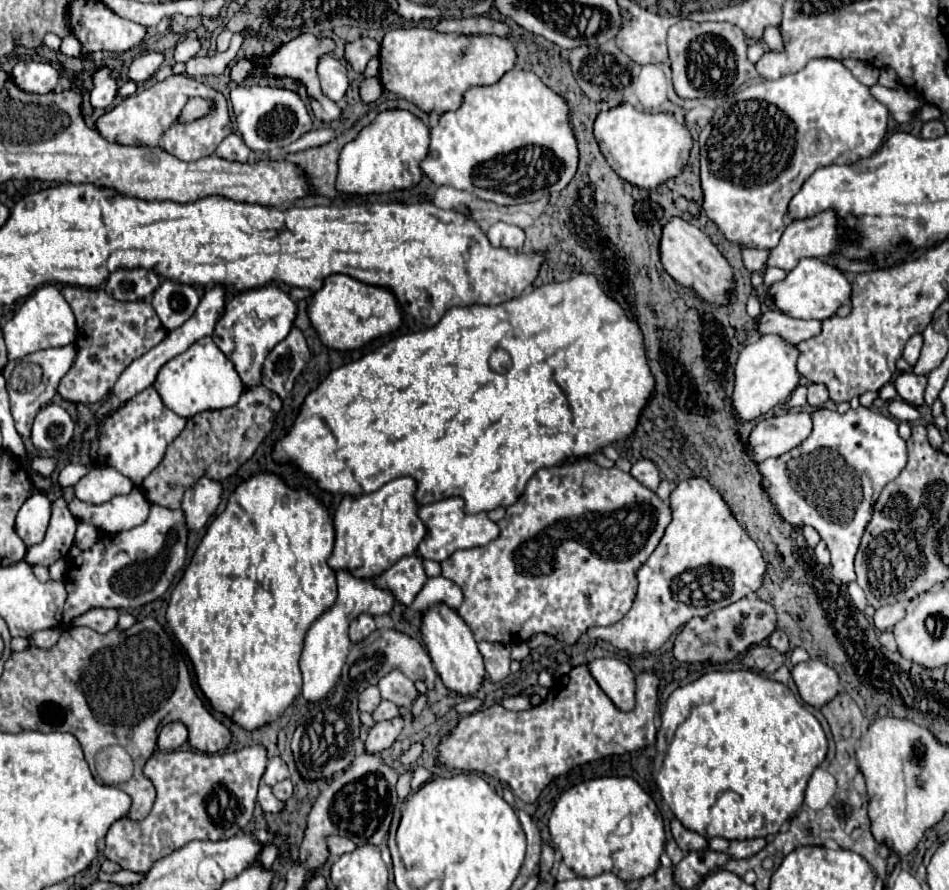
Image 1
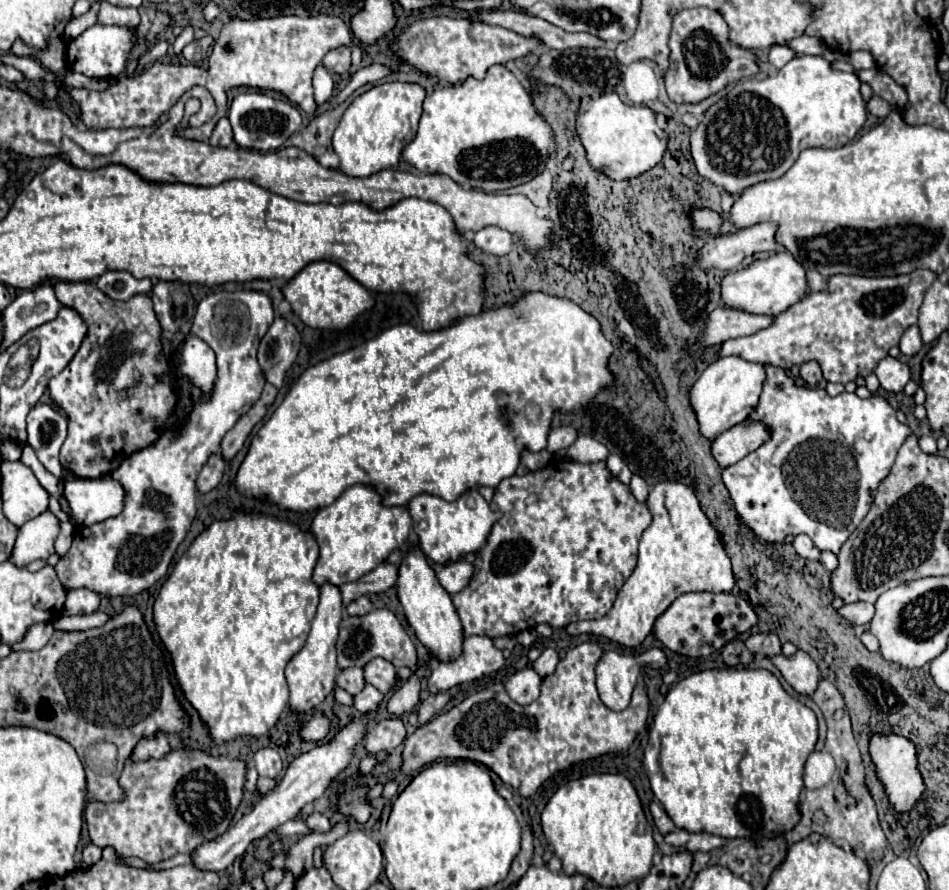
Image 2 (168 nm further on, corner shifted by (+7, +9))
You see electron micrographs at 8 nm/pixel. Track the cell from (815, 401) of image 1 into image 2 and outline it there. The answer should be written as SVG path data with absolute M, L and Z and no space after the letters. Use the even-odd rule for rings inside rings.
M810 360L810 362L804 362L800 366L800 376L808 386L818 386L822 380L822 370L814 360Z

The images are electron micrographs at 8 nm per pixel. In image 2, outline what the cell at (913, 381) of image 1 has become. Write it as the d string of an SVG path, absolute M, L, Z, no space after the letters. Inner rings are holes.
M886 356L880 360L880 364L874 368L874 374L880 380L880 386L888 392L902 392L906 382L910 380L910 368L906 362Z

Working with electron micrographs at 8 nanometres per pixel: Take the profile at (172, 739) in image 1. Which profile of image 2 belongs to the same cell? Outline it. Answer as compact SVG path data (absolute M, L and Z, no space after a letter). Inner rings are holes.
M158 732L150 738L142 738L136 748L132 750L132 756L130 760L132 762L140 762L140 760L150 760L150 758L160 758L160 756L166 756L170 752L170 746L168 746L168 740L166 740L166 734Z

